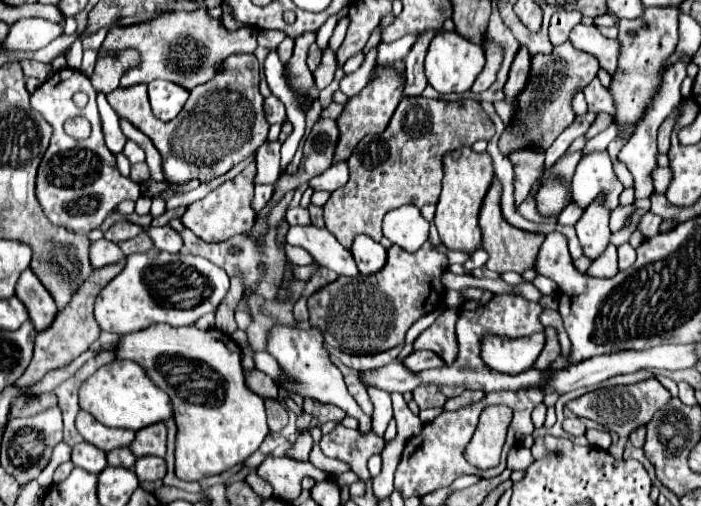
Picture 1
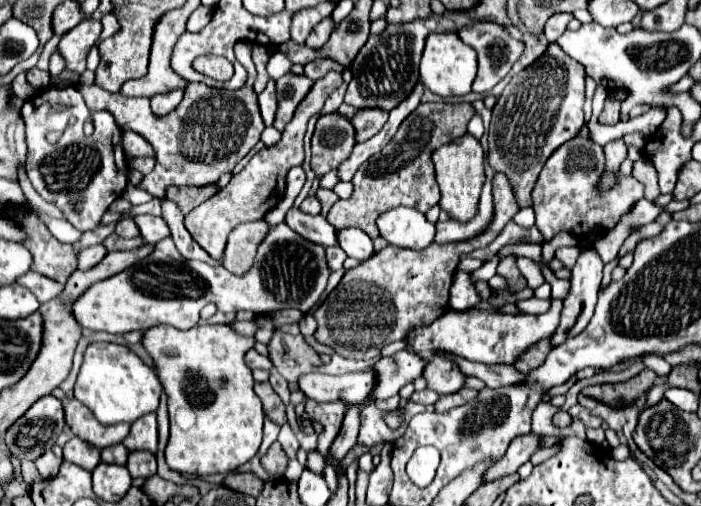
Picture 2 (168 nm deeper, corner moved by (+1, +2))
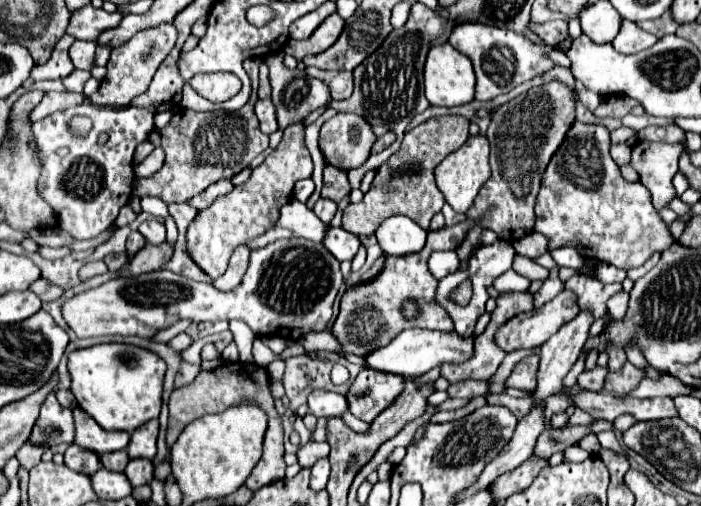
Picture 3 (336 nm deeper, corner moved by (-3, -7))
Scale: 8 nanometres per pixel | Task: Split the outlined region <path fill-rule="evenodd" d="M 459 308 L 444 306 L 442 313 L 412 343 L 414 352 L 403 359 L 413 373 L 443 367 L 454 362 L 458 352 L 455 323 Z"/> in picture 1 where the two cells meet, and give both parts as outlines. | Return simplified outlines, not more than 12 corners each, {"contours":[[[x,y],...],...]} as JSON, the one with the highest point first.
{"contours":[[[444,306],[434,323],[412,343],[454,362],[459,308]],[[431,350],[410,353],[403,364],[413,373],[444,366]]]}

